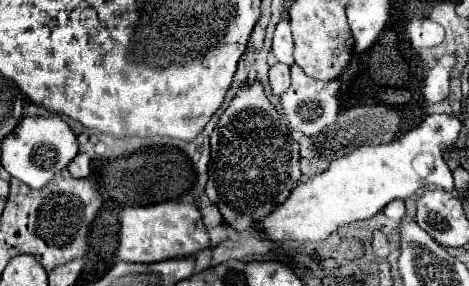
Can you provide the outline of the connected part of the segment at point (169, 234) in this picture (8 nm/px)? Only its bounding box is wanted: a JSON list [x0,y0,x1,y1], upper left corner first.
[113,202,209,262]

